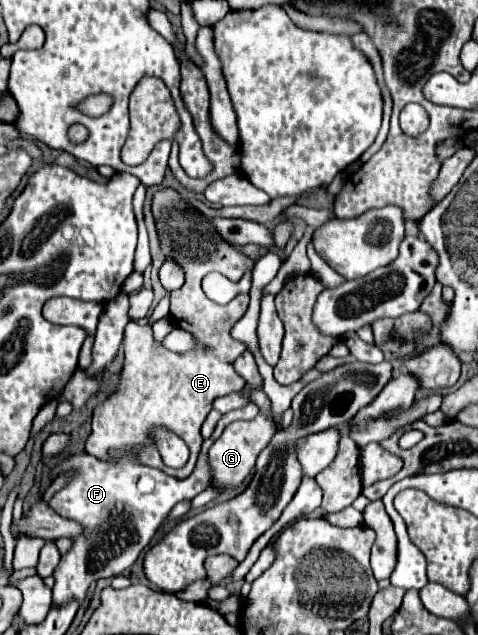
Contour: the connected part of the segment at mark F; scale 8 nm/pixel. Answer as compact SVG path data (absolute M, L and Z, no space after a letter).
M246 404L244 408L224 414L212 436L204 440L194 472L184 480L176 480L172 476L166 476L162 470L140 464L130 452L114 452L112 460L108 462L92 458L90 454L76 454L64 460L58 470L54 470L54 476L66 470L76 470L76 476L66 488L56 492L48 504L60 516L82 522L82 526L86 526L86 534L74 540L74 548L62 556L54 572L54 606L66 606L74 600L82 604L94 580L110 578L112 574L120 574L128 566L132 566L144 546L152 540L168 512L178 502L192 500L206 488L206 458L212 442L230 422L250 420L254 418L254 414L258 414L256 404Z

